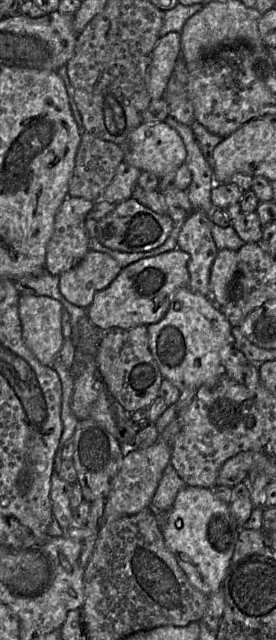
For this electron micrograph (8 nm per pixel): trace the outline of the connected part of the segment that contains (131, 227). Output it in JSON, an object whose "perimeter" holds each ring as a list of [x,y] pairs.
{"perimeter":[[[134,197],[116,204],[112,212],[97,221],[97,238],[101,244],[123,252],[141,252],[163,244],[174,228],[168,214],[160,214],[143,205]]]}

